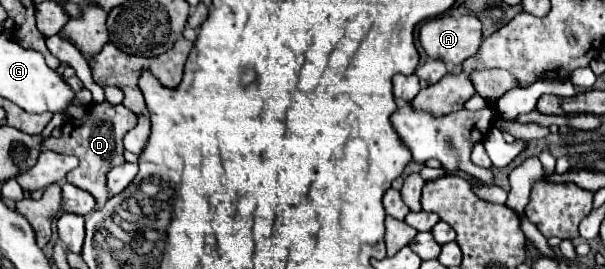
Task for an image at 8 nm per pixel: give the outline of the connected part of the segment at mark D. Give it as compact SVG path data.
M108 102L92 104L86 118L82 118L82 120L68 118L68 122L62 124L62 130L64 130L62 138L56 140L50 136L44 140L44 146L54 152L66 152L66 154L80 158L80 166L76 170L72 170L70 174L66 174L66 182L90 192L96 200L96 206L104 206L110 198L110 192L106 186L106 174L114 166L120 166L126 162L124 154L122 154L124 152L122 138L126 136L126 132L130 132L136 126L136 122L138 122L136 114L122 104L118 104L118 106L108 104Z

